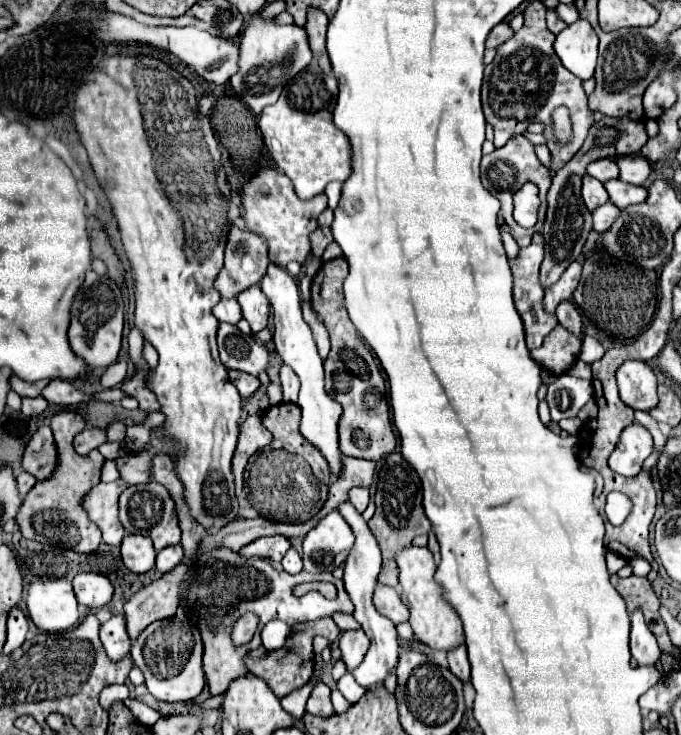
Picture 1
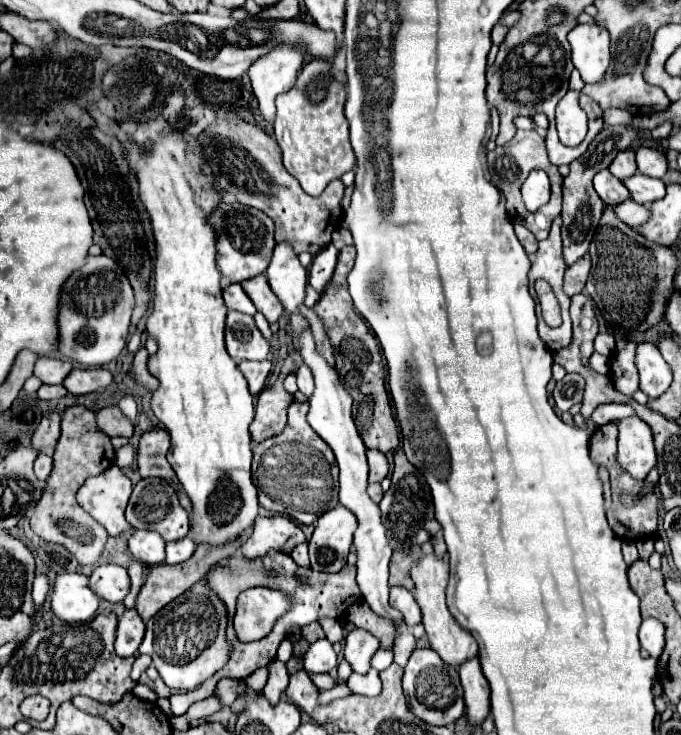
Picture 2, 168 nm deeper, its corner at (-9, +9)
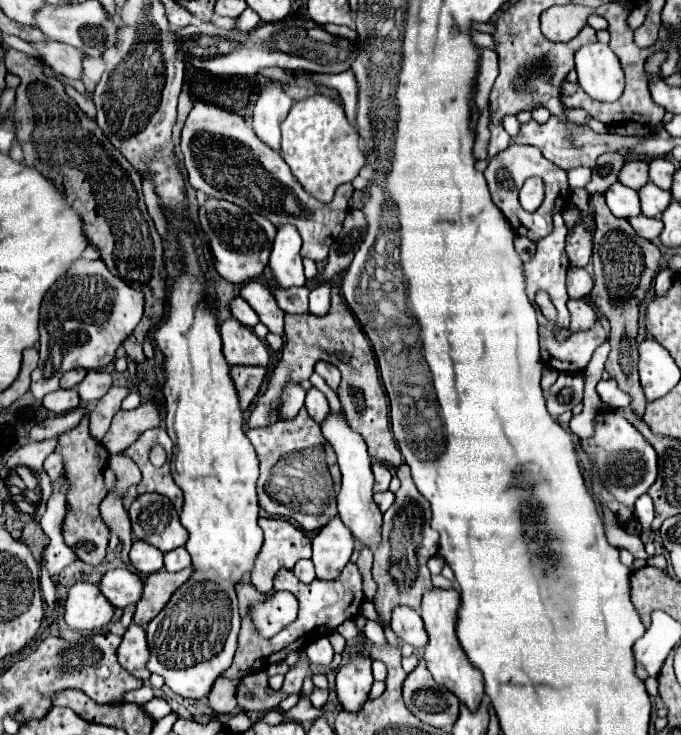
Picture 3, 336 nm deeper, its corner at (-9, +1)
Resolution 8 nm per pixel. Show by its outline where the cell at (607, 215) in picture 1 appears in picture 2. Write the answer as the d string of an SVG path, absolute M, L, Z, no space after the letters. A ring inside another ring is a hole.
M626 200L626 202L618 204L614 210L616 210L616 216L632 228L642 226L642 222L648 222L648 218L650 218L650 210L642 204L636 204L634 200Z

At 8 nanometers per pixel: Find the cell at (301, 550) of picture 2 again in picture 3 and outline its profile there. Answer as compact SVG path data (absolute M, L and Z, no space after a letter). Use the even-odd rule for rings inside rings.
M300 560L300 562L296 562L296 566L292 568L292 572L294 572L302 582L312 582L312 580L316 578L312 560Z

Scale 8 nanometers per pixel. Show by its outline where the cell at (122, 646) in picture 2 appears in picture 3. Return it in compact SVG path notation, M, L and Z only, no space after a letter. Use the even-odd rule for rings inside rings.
M130 624L122 644L118 648L118 662L134 676L138 678L148 678L150 672L146 670L146 662L148 662L148 644L146 644L146 632L144 628L140 628L138 624Z

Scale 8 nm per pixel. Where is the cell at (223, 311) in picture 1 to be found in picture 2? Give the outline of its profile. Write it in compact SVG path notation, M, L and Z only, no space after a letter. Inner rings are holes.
M230 284L224 288L224 302L226 302L228 310L238 310L238 312L244 312L250 316L256 314L256 306L246 296L246 292L242 290L240 284Z

